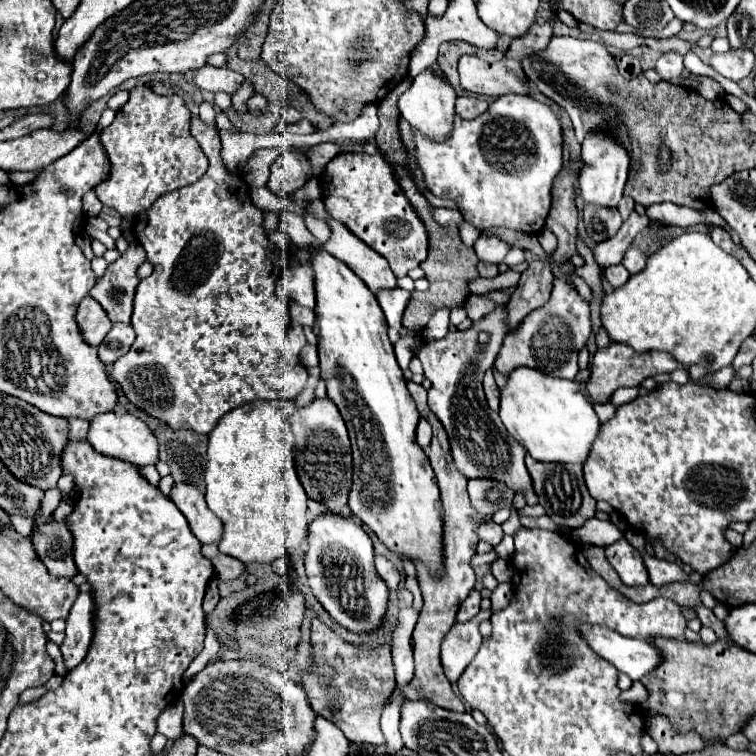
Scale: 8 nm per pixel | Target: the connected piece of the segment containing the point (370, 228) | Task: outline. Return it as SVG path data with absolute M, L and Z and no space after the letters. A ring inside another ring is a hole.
M380 153L336 155L328 163L326 173L320 177L320 187L328 213L342 221L368 247L378 251L390 263L390 269L396 277L404 277L410 269L418 267L426 259L428 233L412 205L402 195L392 167Z

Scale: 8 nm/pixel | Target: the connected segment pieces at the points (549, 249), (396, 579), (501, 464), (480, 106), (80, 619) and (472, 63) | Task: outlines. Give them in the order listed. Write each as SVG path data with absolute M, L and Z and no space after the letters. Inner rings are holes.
M542 229L542 231L538 233L538 241L540 241L542 249L544 249L548 255L554 253L554 249L556 249L556 237L554 237L548 229Z
M376 555L376 571L378 571L380 579L384 579L384 583L388 585L390 591L394 591L394 589L398 587L398 583L400 583L400 573L394 569L394 565L392 565L386 557Z
M498 303L492 313L484 315L480 321L474 321L468 329L454 331L442 339L424 343L416 357L424 367L424 377L432 383L432 387L428 389L428 405L446 427L454 465L468 479L494 477L498 481L504 481L512 489L524 491L528 505L536 505L538 497L534 497L532 493L530 475L524 465L526 451L512 441L510 433L500 421L500 415L486 405L482 391L482 377L486 369L494 365L502 339L508 333L506 319L506 305Z
M462 95L456 99L456 115L462 119L474 119L474 117L482 115L486 111L486 107L488 107L486 101L472 97L472 95Z
M80 593L74 601L68 617L66 617L66 631L64 631L64 643L60 645L64 663L68 669L74 669L78 663L84 661L92 635L94 635L94 599L90 593Z
M510 47L508 55L498 63L486 63L476 55L460 57L462 89L488 97L502 97L508 93L528 95L528 79L520 67L526 55L530 55L530 49Z

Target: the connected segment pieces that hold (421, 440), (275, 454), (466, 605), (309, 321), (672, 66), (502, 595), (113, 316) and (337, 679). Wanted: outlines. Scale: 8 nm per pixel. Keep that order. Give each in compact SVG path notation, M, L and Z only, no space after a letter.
M420 419L416 435L418 435L418 445L420 445L422 449L428 449L428 445L430 445L430 437L432 437L432 427L430 427L424 419Z
M254 401L226 413L208 433L208 463L204 483L208 509L224 523L224 535L218 543L218 549L224 555L246 563L246 578L249 575L247 568L252 563L264 565L290 555L286 553L284 529L286 507L288 503L306 503L308 499L294 469L294 435L288 421L292 411L296 411L294 401Z
M472 589L472 591L470 591L470 595L466 597L466 601L460 605L456 621L464 623L464 621L470 621L472 617L476 617L476 615L478 615L478 611L480 611L480 601L482 601L482 597L480 597L480 591Z
M288 303L292 313L292 323L296 325L314 325L314 311L308 307L302 307L298 303Z
M676 51L664 53L658 61L656 61L656 71L662 77L680 77L684 73L684 65L682 65L682 55Z
M500 583L494 591L492 591L492 613L502 611L512 599L512 583Z
M130 245L124 255L120 255L106 273L90 289L90 295L104 307L110 321L130 323L132 299L140 283L136 269L146 261L146 253L140 245Z
M318 617L312 619L310 645L314 663L302 675L302 687L308 693L314 713L340 727L350 743L382 745L384 735L380 731L380 715L386 697L390 697L396 687L390 647L378 645L374 649L364 649L364 645L342 641L342 637Z

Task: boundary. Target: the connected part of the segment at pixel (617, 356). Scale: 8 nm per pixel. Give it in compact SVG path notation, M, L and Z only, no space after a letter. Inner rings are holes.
M610 343L608 349L598 351L594 355L590 379L586 381L586 397L592 403L608 403L616 389L620 389L620 387L638 387L646 377L654 377L656 373L670 373L678 367L682 367L682 365L678 365L678 361L674 361L668 353L650 351L650 353L640 353L638 355L628 345Z

